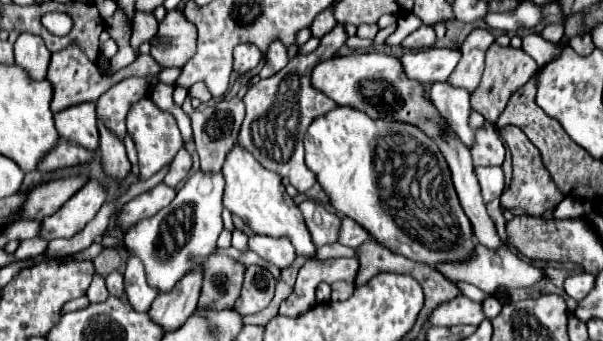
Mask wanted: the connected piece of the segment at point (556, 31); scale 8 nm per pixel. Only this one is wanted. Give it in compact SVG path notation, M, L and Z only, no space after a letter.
M550 24L550 26L546 26L542 30L542 36L552 40L552 42L556 42L556 40L560 40L564 36L564 26L562 24Z

